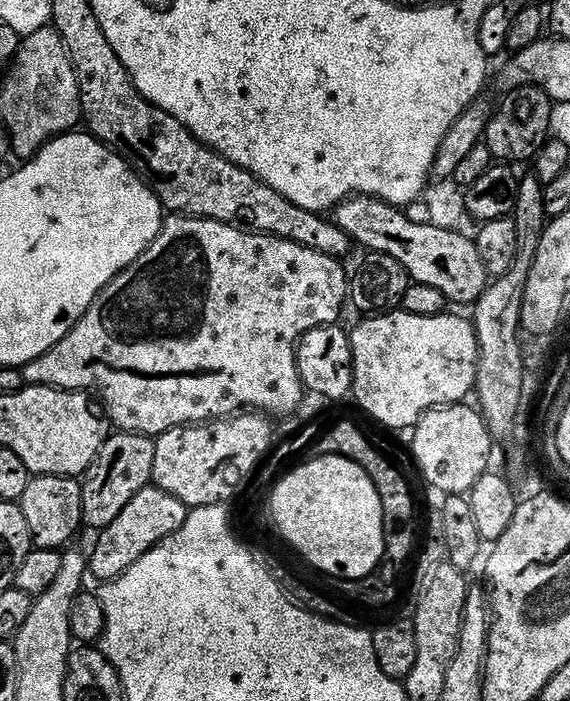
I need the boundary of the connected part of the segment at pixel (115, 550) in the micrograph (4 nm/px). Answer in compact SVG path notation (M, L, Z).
M149 486L137 494L129 504L121 507L118 518L110 522L108 527L99 533L96 549L90 552L90 572L96 575L100 582L116 579L124 573L142 554L146 554L160 540L167 538L171 532L176 532L186 522L189 507L183 504L172 492L159 486Z

